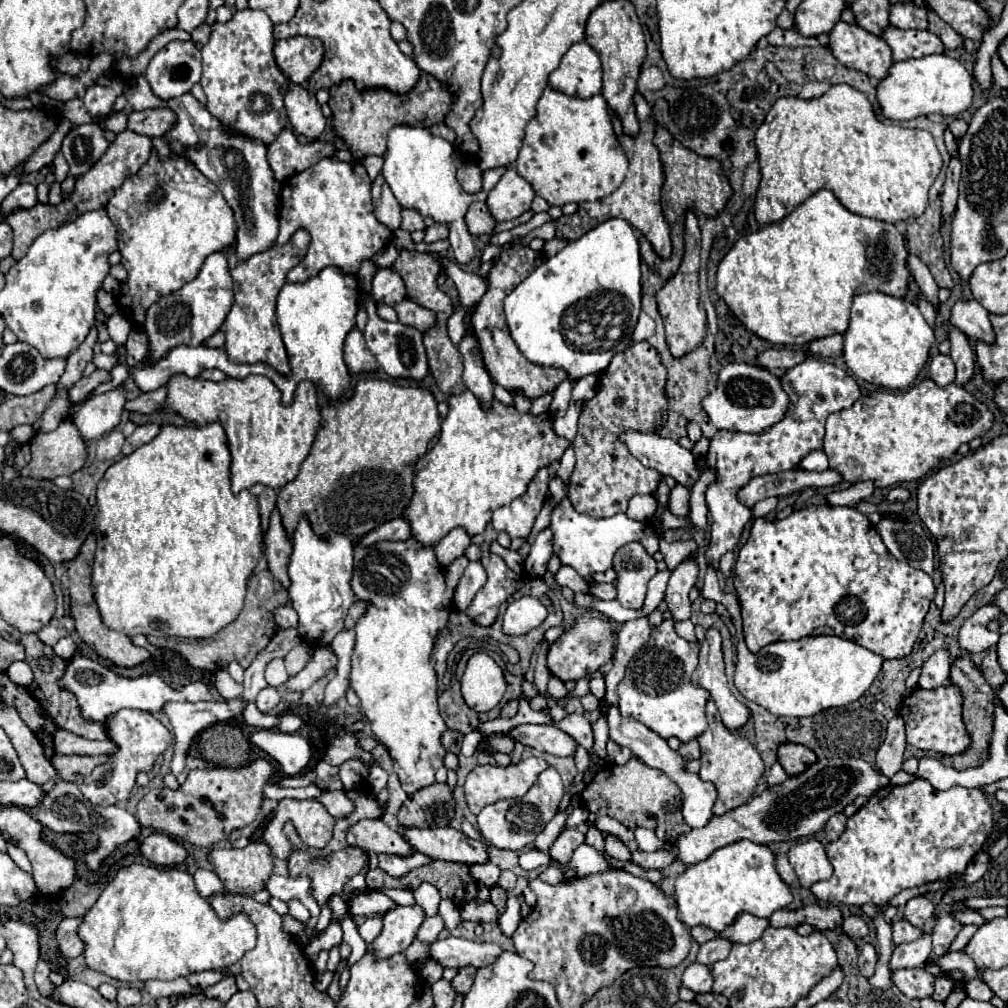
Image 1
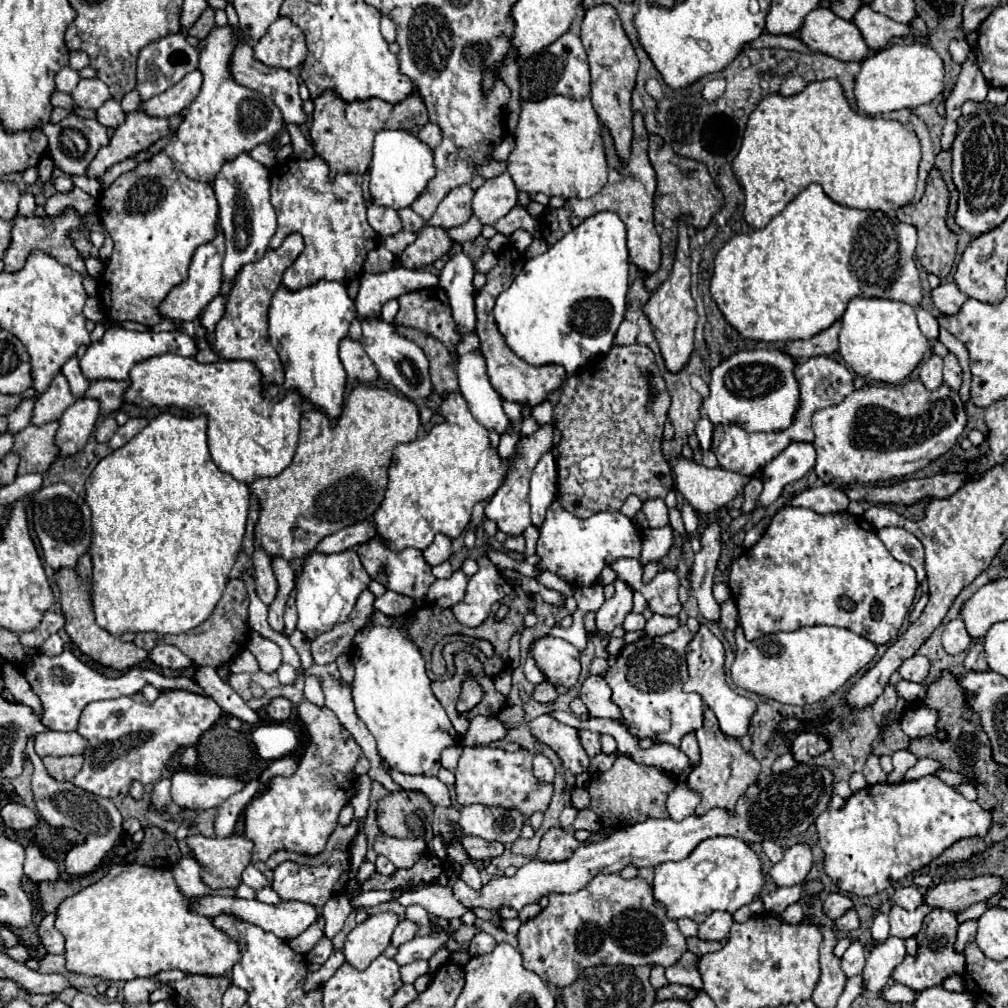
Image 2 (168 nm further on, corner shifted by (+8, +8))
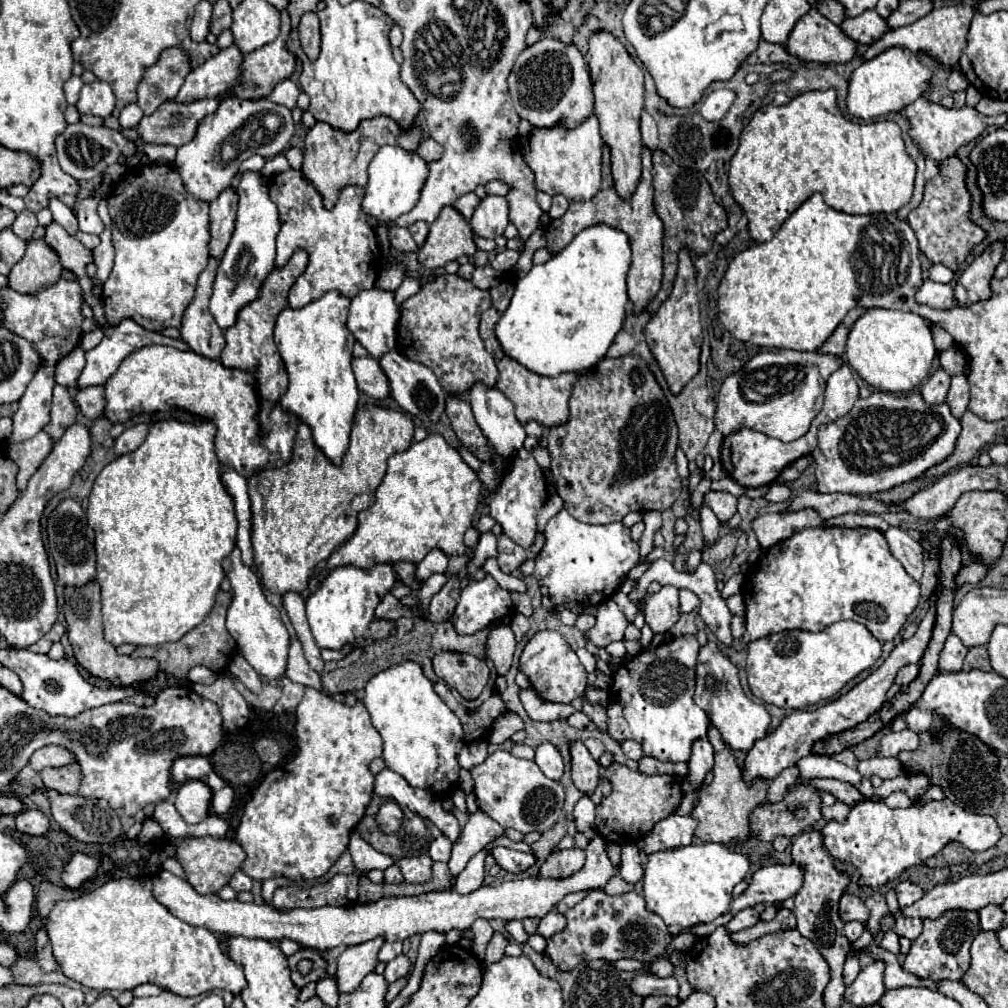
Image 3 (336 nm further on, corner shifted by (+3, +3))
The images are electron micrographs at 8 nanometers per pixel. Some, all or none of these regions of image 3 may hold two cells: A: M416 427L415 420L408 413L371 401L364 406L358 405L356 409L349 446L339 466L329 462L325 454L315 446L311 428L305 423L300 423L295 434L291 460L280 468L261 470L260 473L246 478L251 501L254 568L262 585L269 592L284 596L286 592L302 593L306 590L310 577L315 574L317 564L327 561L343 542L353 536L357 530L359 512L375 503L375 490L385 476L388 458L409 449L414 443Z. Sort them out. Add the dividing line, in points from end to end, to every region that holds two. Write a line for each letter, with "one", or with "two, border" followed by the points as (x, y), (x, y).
A: one

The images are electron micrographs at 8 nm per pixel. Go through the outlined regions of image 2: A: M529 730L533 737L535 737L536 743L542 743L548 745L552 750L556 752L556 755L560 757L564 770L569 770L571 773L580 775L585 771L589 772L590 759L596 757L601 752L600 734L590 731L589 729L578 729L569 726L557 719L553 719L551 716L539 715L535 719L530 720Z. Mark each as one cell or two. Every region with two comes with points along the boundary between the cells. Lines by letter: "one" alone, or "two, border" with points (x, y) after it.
A: two, border (579, 729), (578, 739), (581, 747), (591, 757)

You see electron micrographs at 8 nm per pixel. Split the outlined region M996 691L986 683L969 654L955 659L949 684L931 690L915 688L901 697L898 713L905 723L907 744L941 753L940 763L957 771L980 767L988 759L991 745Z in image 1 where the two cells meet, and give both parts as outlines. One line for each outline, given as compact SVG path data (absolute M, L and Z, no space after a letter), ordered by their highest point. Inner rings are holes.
M969 654L952 661L949 684L955 685L957 689L960 689L961 713L969 736L969 747L963 753L943 755L939 759L940 763L948 767L954 767L957 771L980 767L988 759L989 746L991 745L993 734L994 698L997 698L997 690L986 683L980 669L971 661Z
M946 684L939 689L920 689L907 691L901 697L898 708L899 717L905 723L907 744L918 749L932 750L942 755L963 753L969 747L969 736L961 713L960 689Z

